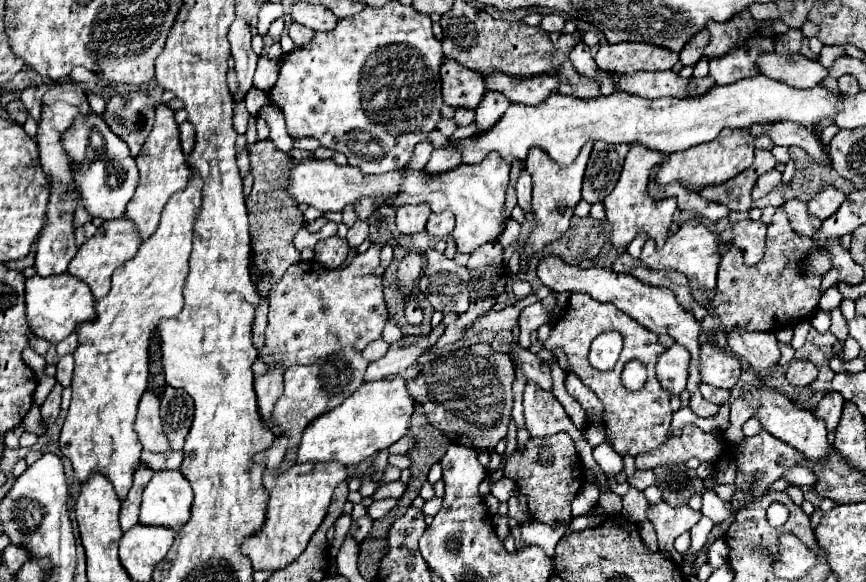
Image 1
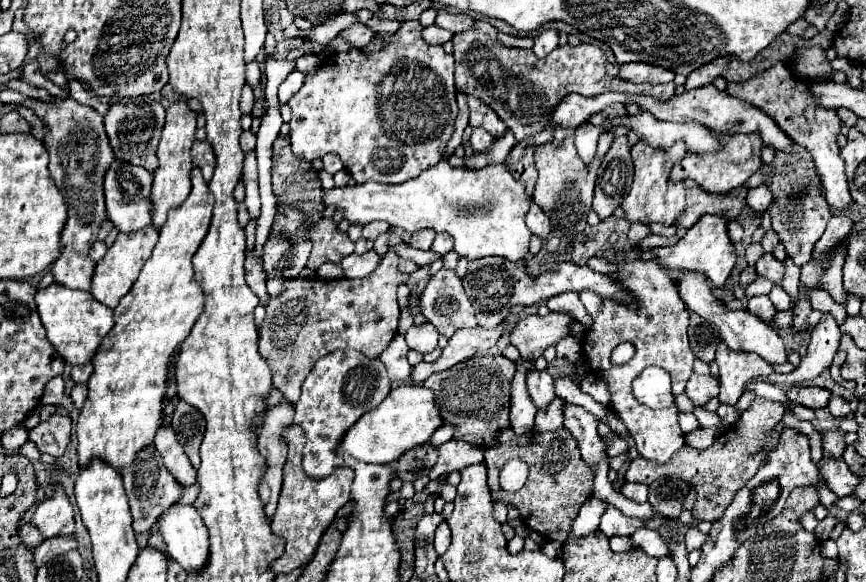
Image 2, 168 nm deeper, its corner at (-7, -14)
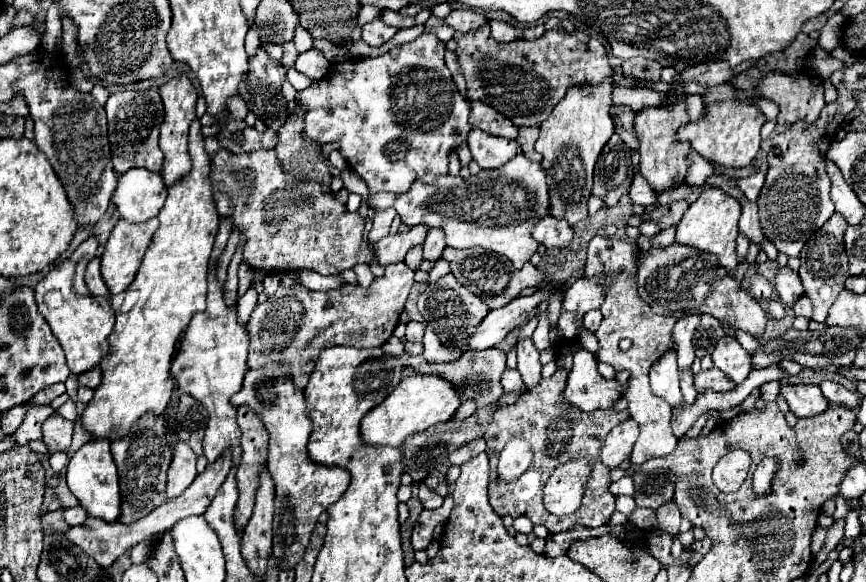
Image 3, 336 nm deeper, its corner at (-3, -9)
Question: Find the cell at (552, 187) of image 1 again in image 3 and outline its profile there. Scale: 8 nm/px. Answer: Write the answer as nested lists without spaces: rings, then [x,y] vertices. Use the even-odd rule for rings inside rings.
[[[611,79],[603,81],[597,87],[571,87],[539,127],[541,133],[535,143],[535,151],[543,155],[541,167],[547,173],[551,197],[549,213],[557,219],[565,219],[569,225],[575,225],[587,217],[587,199],[593,187],[593,167],[603,145],[613,135],[613,119],[609,115],[609,109],[613,105],[611,89]]]

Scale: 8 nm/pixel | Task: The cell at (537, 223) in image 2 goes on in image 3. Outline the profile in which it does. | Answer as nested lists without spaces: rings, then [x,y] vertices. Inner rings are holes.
[[[547,215],[535,225],[533,237],[545,247],[565,247],[573,239],[573,229],[567,225],[567,221]]]

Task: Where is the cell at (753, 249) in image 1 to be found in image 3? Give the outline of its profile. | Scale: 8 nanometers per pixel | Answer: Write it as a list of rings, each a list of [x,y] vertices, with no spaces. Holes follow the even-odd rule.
[[[777,267],[775,269],[775,291],[779,293],[779,299],[787,305],[791,305],[797,297],[803,295],[801,279],[795,271],[789,267]]]

